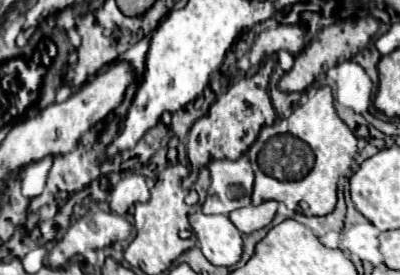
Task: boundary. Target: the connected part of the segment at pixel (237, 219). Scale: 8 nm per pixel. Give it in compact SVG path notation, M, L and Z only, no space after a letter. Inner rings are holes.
M265 201L257 207L249 205L243 209L235 209L233 213L229 213L229 219L241 233L253 233L257 229L267 227L273 221L277 205L279 205L277 201Z

